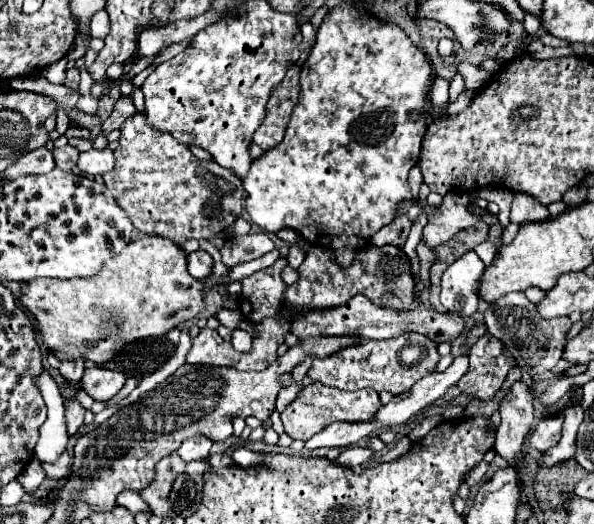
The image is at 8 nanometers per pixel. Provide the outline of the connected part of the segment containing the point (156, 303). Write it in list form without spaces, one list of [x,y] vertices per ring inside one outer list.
[[[141,236],[91,278],[37,278],[23,284],[19,302],[35,318],[37,334],[59,362],[83,358],[107,364],[123,350],[123,344],[163,336],[205,308],[203,284],[187,274],[185,264],[185,252],[171,240]]]

